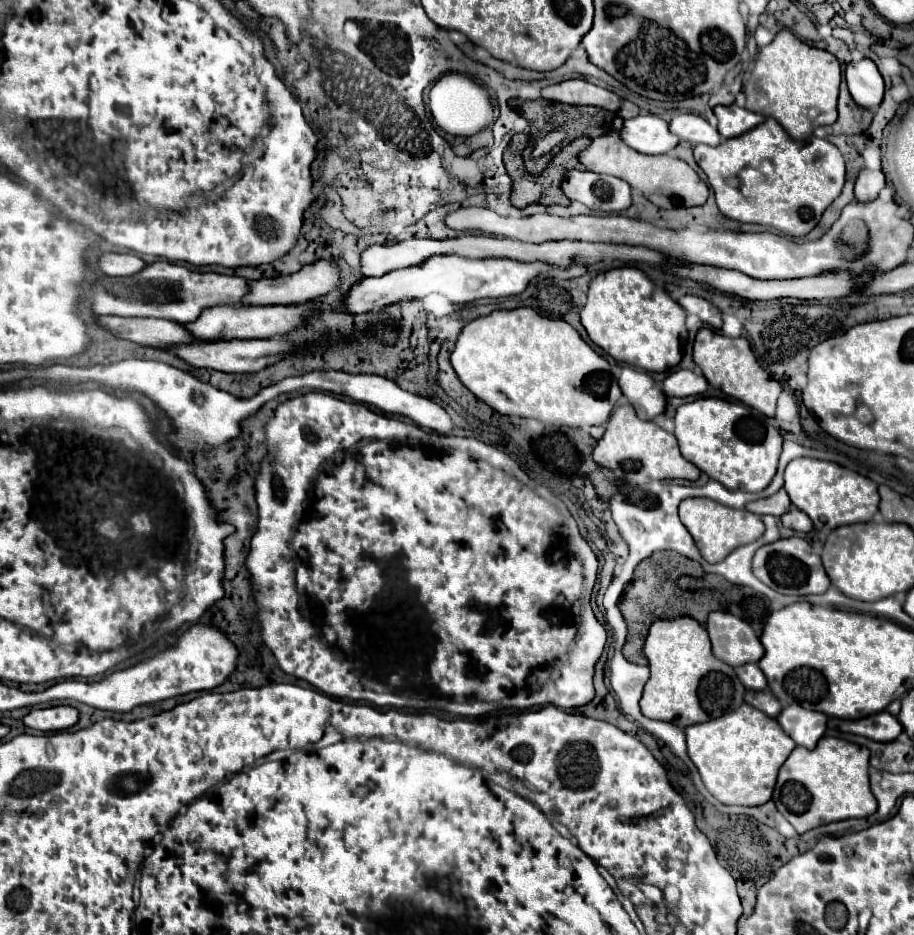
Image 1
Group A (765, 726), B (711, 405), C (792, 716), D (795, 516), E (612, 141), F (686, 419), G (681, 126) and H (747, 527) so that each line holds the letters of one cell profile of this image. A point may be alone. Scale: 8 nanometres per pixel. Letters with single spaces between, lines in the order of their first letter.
A
B F
C
D
E
G
H

